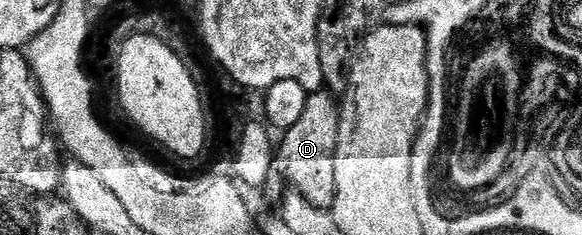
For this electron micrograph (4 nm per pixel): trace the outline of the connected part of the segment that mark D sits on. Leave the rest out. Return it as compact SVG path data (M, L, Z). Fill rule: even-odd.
M319 91L309 94L300 121L291 129L281 134L282 145L277 146L274 158L274 173L282 176L290 184L293 192L300 194L304 199L311 201L318 209L329 210L336 196L336 143L340 131L340 115L342 110L334 94L329 91Z

